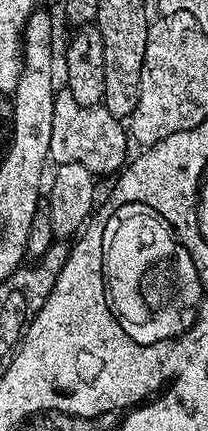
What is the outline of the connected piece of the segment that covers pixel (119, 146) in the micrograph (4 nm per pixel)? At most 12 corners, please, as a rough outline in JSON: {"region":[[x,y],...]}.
{"region":[[53,96],[49,157],[116,176],[131,148],[122,120]]}

